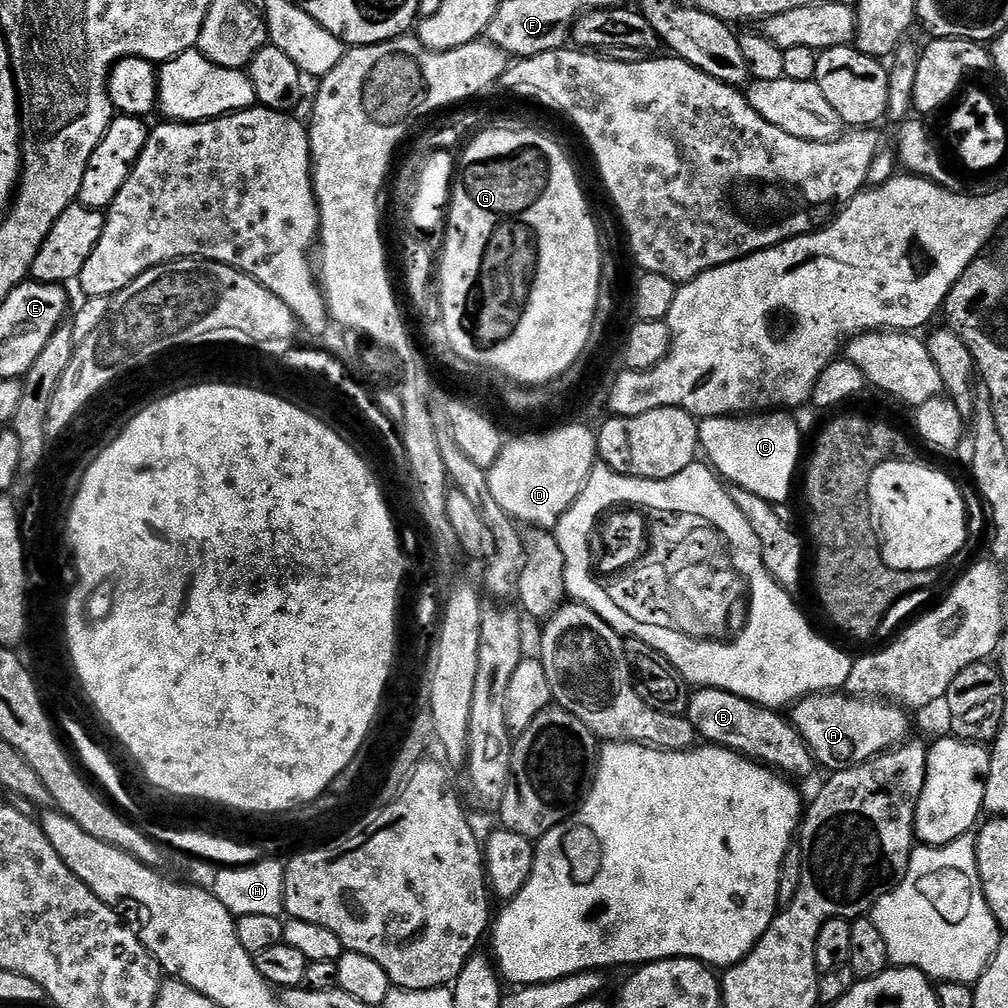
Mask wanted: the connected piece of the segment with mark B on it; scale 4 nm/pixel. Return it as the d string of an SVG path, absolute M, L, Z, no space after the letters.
M697 687L688 697L688 710L686 713L689 722L694 726L697 737L701 741L718 748L729 748L739 756L747 756L765 768L771 768L788 778L808 776L814 769L812 751L806 746L804 739L798 734L791 719L784 720L779 711L766 708L763 704L755 704L752 700L742 698L738 694L730 694L721 688Z

